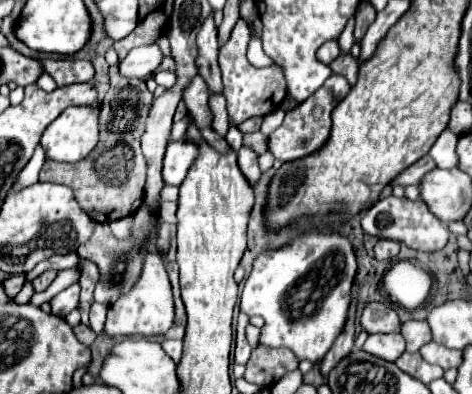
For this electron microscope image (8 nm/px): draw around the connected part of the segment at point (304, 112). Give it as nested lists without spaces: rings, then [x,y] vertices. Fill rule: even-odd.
[[[331,75],[325,81],[325,85],[313,95],[313,99],[309,97],[309,101],[303,101],[297,109],[287,113],[283,125],[269,135],[267,149],[273,153],[273,157],[277,161],[281,161],[281,163],[287,163],[287,161],[303,159],[307,155],[317,153],[329,139],[329,133],[331,133],[331,111],[349,93],[349,89],[351,89],[351,85],[347,83],[347,79],[343,75]]]

